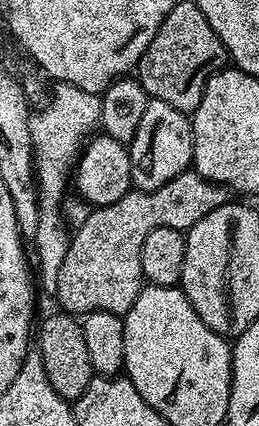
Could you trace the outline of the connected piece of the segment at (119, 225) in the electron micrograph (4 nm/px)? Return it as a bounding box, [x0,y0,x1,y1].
[57,169,230,317]

